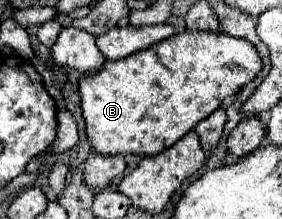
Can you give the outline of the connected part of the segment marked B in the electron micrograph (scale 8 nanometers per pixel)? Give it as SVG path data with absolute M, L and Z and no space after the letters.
M184 30L150 48L134 52L124 60L106 60L102 70L80 80L82 116L86 120L86 134L92 148L100 154L144 154L154 156L170 148L200 120L208 118L222 100L236 94L262 70L262 58L256 48L244 40L224 32Z

